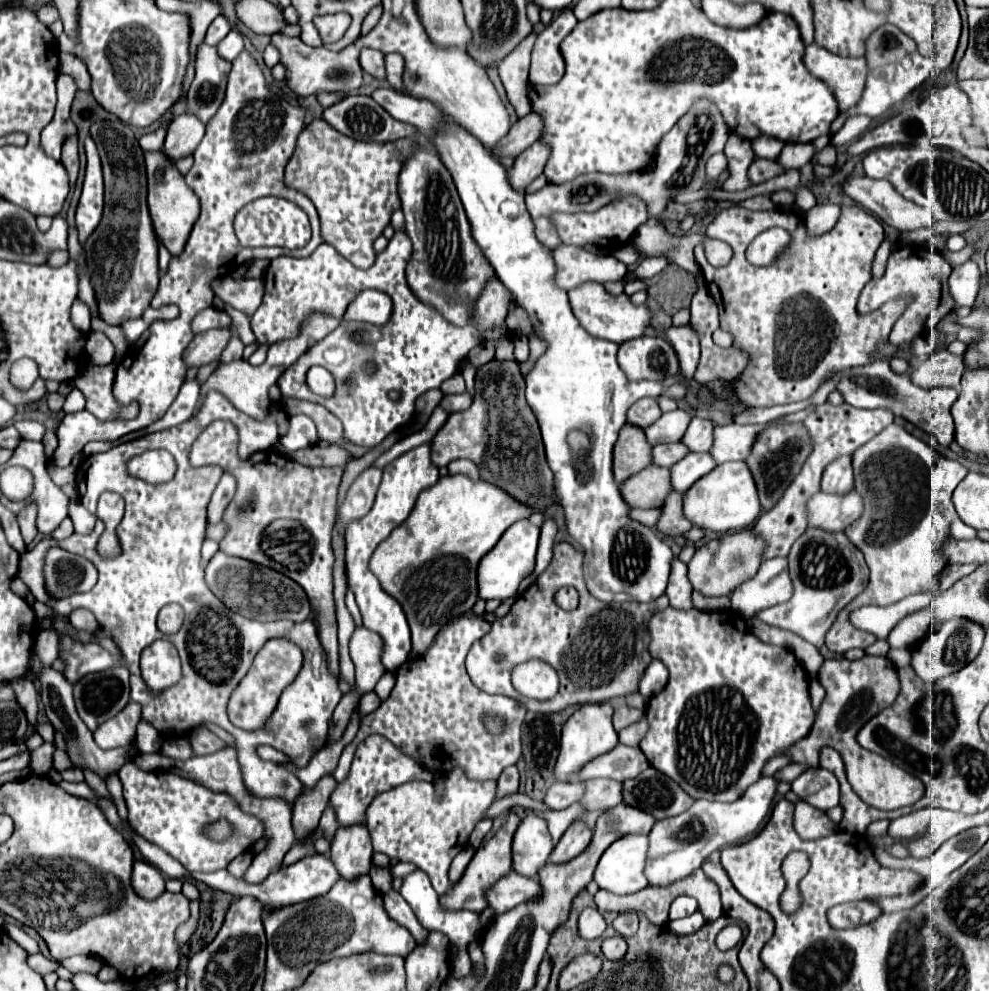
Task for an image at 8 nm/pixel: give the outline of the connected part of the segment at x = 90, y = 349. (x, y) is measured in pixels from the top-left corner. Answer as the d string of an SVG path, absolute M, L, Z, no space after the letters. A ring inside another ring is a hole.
M93 331L87 339L85 351L95 365L109 365L115 359L115 347L113 343L99 331Z

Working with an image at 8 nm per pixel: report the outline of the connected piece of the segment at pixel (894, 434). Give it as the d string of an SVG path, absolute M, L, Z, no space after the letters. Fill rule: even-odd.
M895 423L853 453L853 469L855 487L865 495L865 511L859 521L845 529L845 535L865 555L871 575L865 591L841 609L825 635L827 649L841 655L855 647L867 649L877 641L870 633L859 635L859 629L849 623L853 609L863 605L893 605L913 593L939 591L939 577L947 567L943 547L951 537L951 523L957 519L951 495L967 475L961 463L939 455ZM881 503L885 505L881 507Z

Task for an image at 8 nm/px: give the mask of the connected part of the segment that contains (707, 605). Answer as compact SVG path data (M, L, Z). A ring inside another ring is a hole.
M693 591L693 605L703 611L721 611L721 609L731 609L729 597L703 597Z

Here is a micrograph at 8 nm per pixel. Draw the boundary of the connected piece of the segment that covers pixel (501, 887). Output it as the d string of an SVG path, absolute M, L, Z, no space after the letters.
M511 871L489 889L487 901L489 901L489 907L501 915L521 903L537 901L541 895L543 895L543 889L537 877L523 877Z

